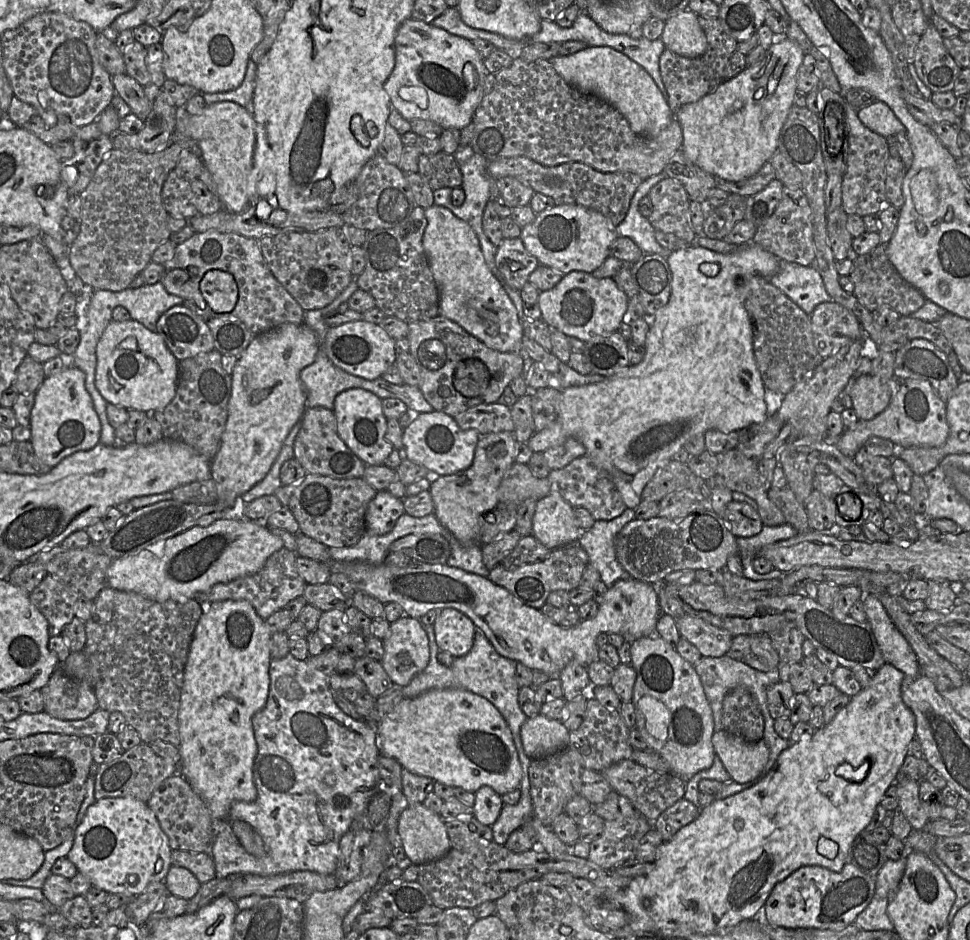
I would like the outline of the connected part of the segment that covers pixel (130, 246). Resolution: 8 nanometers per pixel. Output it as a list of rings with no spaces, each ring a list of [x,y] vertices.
[[[175,129],[165,146],[160,151],[146,153],[137,150],[122,151],[113,148],[108,154],[105,155],[102,162],[95,170],[88,186],[79,194],[81,197],[80,230],[78,235],[70,243],[67,253],[67,259],[72,271],[85,284],[90,285],[95,290],[107,289],[112,291],[120,291],[130,287],[130,283],[134,277],[141,273],[145,266],[151,261],[153,252],[171,237],[172,232],[169,229],[167,222],[169,213],[166,211],[162,203],[162,187],[169,173],[176,168],[178,160],[181,157],[183,151],[191,149],[192,143],[194,143],[192,139]]]

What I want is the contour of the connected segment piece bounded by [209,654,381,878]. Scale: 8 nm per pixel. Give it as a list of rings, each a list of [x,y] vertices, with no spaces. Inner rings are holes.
[[[288,654],[281,659],[271,659],[269,665],[269,693],[265,706],[252,717],[254,737],[257,743],[257,753],[253,762],[253,780],[257,789],[257,798],[253,802],[234,802],[229,811],[228,820],[223,821],[223,829],[213,833],[209,855],[212,857],[215,867],[215,877],[224,878],[243,874],[255,874],[261,876],[276,875],[294,871],[312,871],[319,874],[334,874],[339,857],[339,843],[342,836],[349,830],[354,818],[366,811],[372,797],[381,790],[381,780],[377,768],[380,752],[378,749],[378,736],[376,728],[365,720],[354,720],[344,714],[336,705],[333,692],[328,685],[328,676],[315,670],[305,660],[297,660]],[[233,821],[243,821],[249,824],[262,838],[266,854],[254,856],[249,854],[241,845],[232,829]]]

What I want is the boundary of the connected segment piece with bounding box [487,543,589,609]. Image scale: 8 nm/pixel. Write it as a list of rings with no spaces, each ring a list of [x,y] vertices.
[[[574,543],[553,549],[550,555],[540,562],[509,569],[498,565],[489,572],[487,577],[496,585],[507,589],[523,604],[540,609],[546,604],[547,597],[551,592],[558,590],[570,592],[578,588],[584,570],[588,566],[587,553],[578,543]]]

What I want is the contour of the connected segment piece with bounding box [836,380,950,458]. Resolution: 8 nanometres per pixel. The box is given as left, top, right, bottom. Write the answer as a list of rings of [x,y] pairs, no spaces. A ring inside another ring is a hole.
[[[906,380],[899,383],[887,408],[871,420],[858,421],[854,428],[845,431],[836,439],[838,449],[853,458],[871,437],[890,440],[895,446],[907,449],[916,447],[941,447],[949,437],[946,404],[925,380]]]

